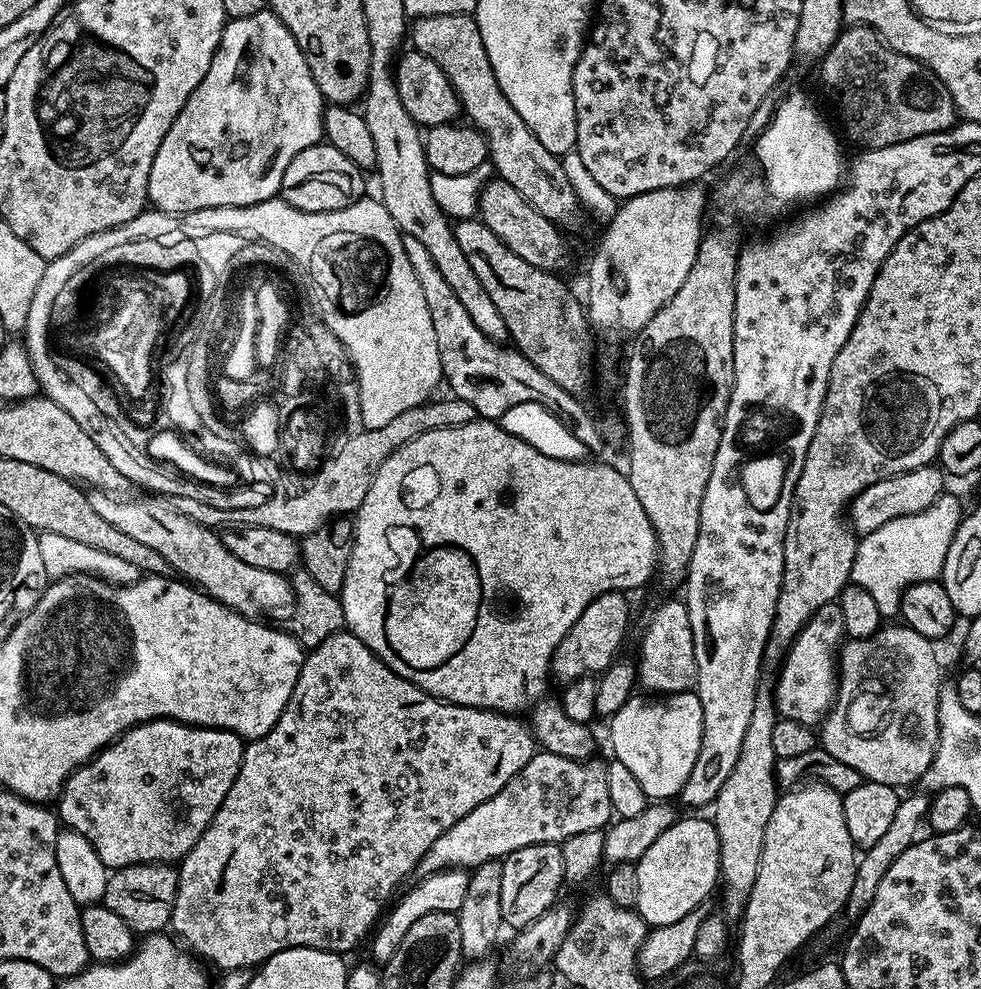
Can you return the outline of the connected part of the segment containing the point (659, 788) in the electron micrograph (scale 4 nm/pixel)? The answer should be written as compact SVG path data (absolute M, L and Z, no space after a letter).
M695 691L660 694L648 699L652 700L644 704L640 694L633 695L622 710L610 717L611 755L638 778L649 801L668 802L679 797L690 778L690 770L694 770L702 746L702 702Z

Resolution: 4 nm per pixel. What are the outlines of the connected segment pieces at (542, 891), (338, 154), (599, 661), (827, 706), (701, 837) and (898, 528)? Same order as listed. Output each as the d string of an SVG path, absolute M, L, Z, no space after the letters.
M535 844L514 850L502 861L502 914L504 923L512 930L534 922L547 908L557 903L560 887L565 887L562 854L558 844Z
M321 142L310 146L306 150L302 150L302 154L295 156L290 162L290 166L286 166L286 174L282 174L279 195L287 204L303 212L333 212L334 210L342 210L365 195L364 176L365 173L362 169L354 162L350 162L350 158L346 158L346 154L342 154L342 150L338 150L330 143Z
M623 591L607 592L594 598L594 602L582 610L582 618L570 626L566 638L562 638L558 650L554 650L550 673L553 681L561 680L560 684L565 686L583 676L595 677L604 673L621 655L620 647L628 636L628 623L632 620L632 608L624 596L627 595Z
M839 603L822 606L797 635L778 669L780 681L775 681L776 711L783 719L819 725L832 708L838 687L838 653L845 643L843 610Z
M692 814L689 820L677 819L666 834L658 834L654 846L637 860L638 902L635 911L640 913L652 928L670 926L690 914L690 910L701 907L704 899L714 893L720 880L719 838L713 821L699 820Z
M940 495L930 506L926 506L926 510L918 514L906 514L902 518L894 518L886 522L886 526L878 526L878 530L859 537L851 583L866 590L875 599L875 605L884 618L892 618L899 613L900 599L910 585L937 579L943 573L950 542L954 542L954 534L962 519L959 502L948 495Z

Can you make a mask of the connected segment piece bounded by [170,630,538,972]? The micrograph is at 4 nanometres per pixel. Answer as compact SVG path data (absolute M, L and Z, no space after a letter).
M345 630L326 638L326 642L305 655L298 682L294 682L294 690L278 722L259 740L245 743L242 766L238 770L238 778L234 778L234 786L230 786L230 794L222 798L222 806L218 806L218 814L214 814L210 826L206 826L202 838L198 838L196 845L179 861L180 877L170 921L171 931L201 961L209 965L212 963L224 972L238 967L255 969L274 954L291 948L317 948L348 954L351 948L369 939L370 933L385 915L390 901L397 895L396 887L412 871L415 873L419 869L420 859L426 850L430 850L433 842L442 838L442 834L446 834L454 822L466 818L474 806L494 798L494 794L498 794L498 790L502 790L502 786L506 786L506 782L510 782L510 778L514 778L514 774L518 774L518 770L522 770L522 766L526 766L526 762L536 755L538 745L531 727L520 720L523 719L516 714L449 704L423 692L417 684L390 670L390 666L382 663L353 632Z

